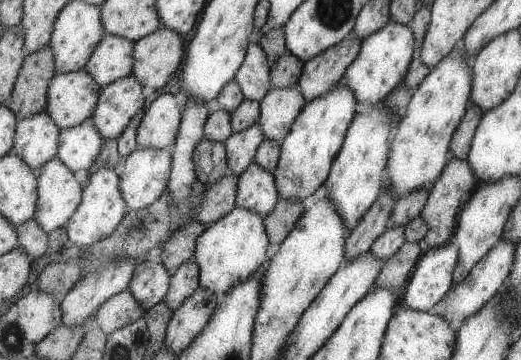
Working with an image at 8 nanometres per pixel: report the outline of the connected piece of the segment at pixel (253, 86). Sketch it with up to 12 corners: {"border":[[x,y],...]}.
{"border":[[251,44],[236,75],[246,100],[271,91],[268,55]]}

